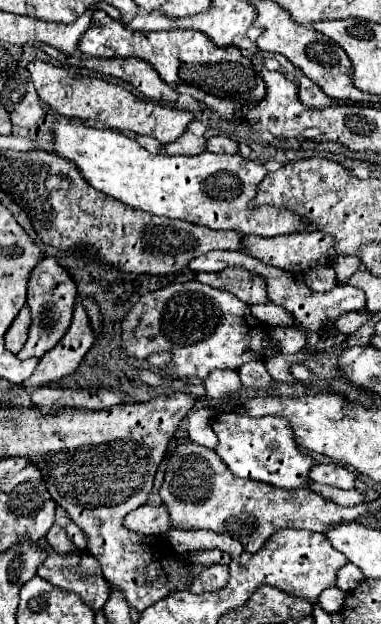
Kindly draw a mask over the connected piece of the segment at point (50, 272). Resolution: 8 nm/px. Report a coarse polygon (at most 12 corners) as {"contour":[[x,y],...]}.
{"contour":[[57,258],[31,274],[31,328],[21,360],[65,336],[77,286]]}

